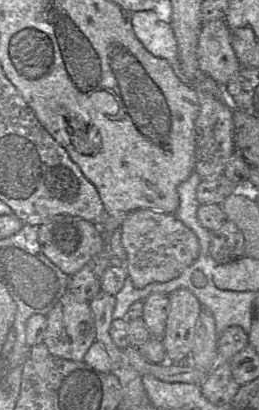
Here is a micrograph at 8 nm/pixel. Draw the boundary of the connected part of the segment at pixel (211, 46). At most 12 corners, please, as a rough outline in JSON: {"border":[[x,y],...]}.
{"border":[[225,19],[203,23],[199,69],[226,86],[242,67]]}

